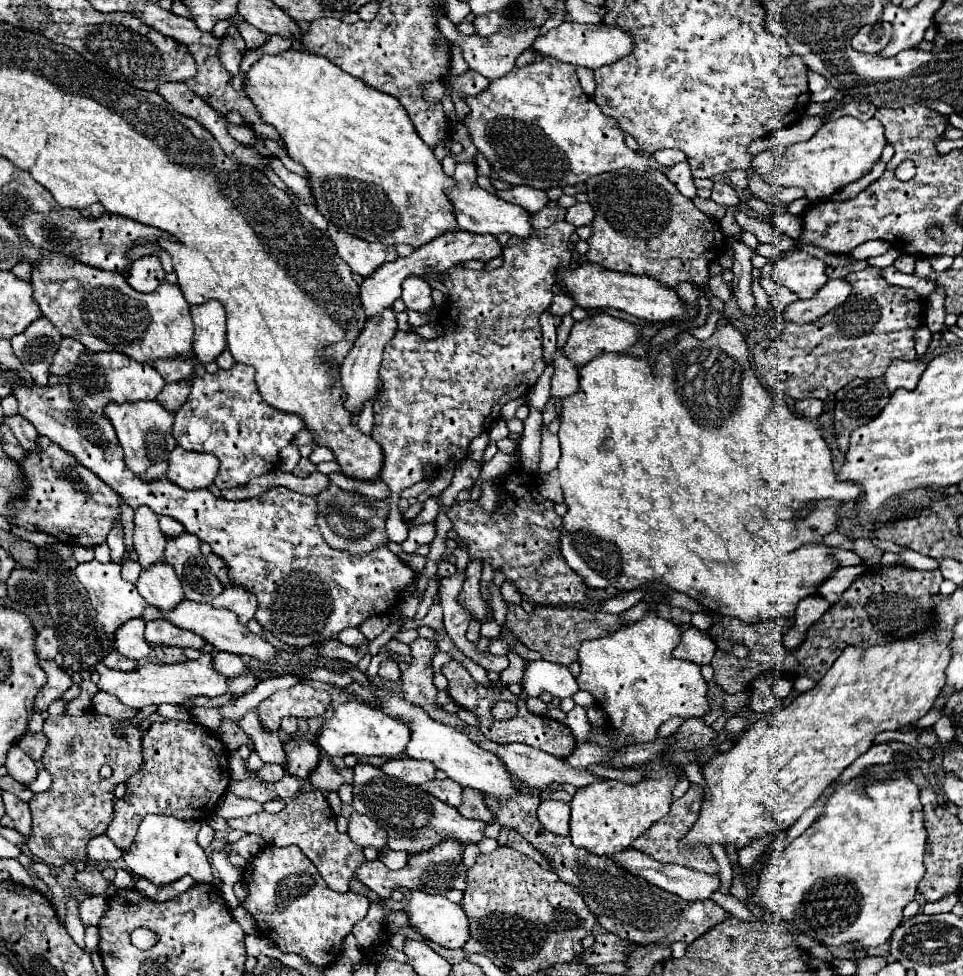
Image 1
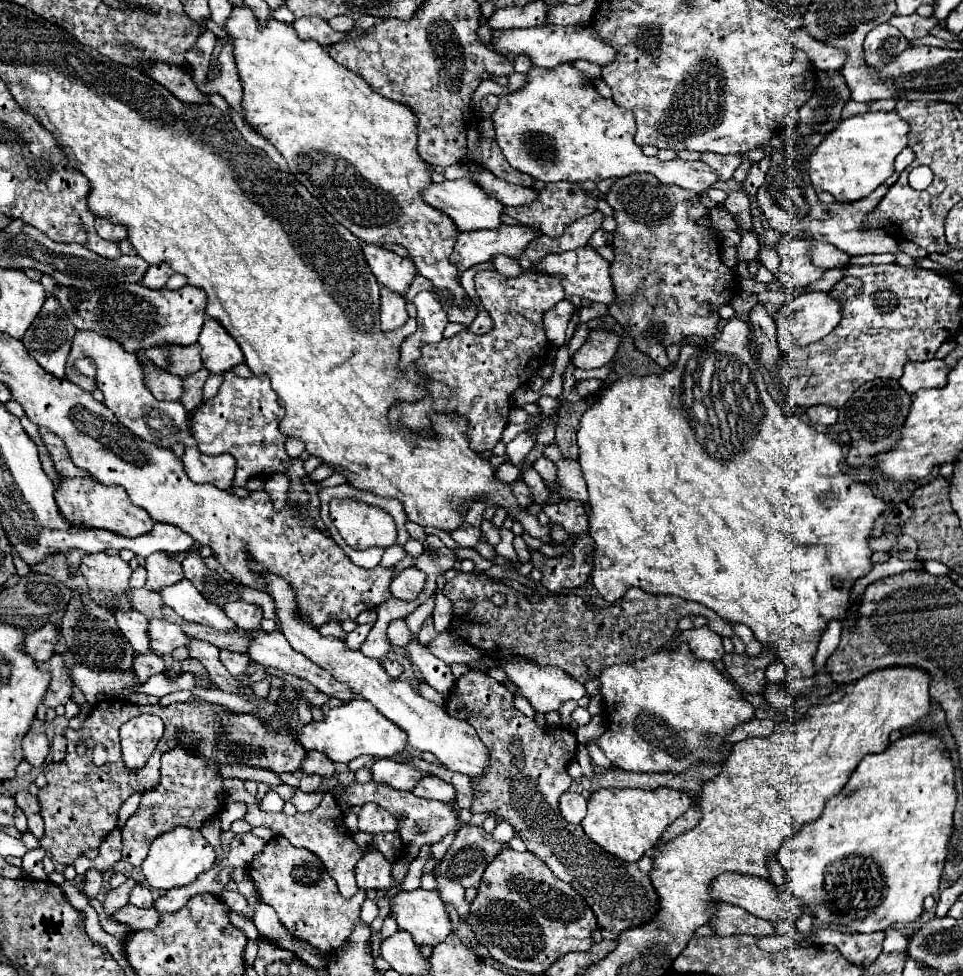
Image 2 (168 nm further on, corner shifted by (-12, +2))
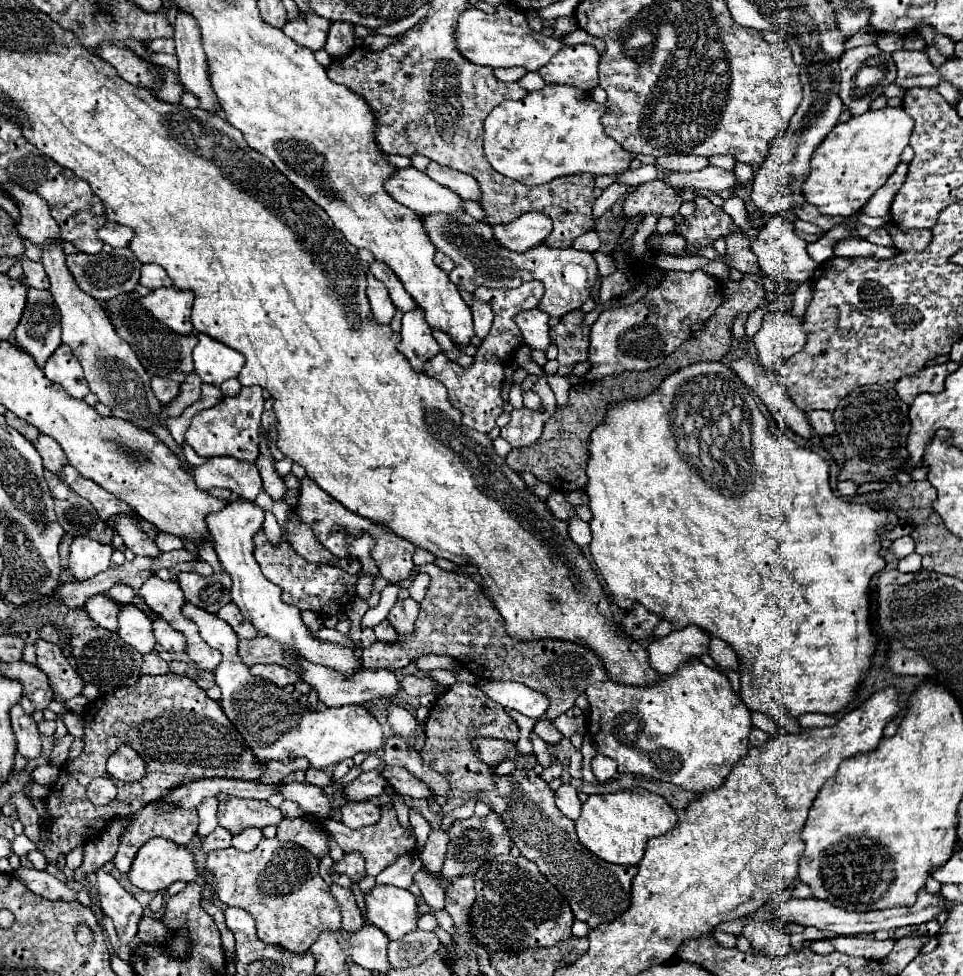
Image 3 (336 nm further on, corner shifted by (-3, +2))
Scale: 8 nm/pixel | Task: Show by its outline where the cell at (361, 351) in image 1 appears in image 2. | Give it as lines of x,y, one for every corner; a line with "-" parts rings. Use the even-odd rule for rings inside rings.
381,289
381,331
395,331
409,319
405,299
399,293

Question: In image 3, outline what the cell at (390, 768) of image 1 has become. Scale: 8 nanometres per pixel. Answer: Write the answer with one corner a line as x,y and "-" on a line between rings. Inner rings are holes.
378,769
366,771
344,787
344,797
348,801
366,801
366,799
382,795
384,785
386,785
386,779
382,779
382,775
378,775

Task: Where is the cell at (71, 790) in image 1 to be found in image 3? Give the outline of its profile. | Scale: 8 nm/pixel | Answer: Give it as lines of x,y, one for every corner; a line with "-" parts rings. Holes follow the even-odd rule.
174,673
160,677
142,675
134,687
120,687
120,691
98,697
88,703
84,725
84,751
76,761
62,765
52,793
44,799
48,807
44,827
50,843
40,841
38,847
48,863
56,863
58,855
66,855
74,847
84,845
92,835
100,833
108,821
132,815
140,807
158,801
172,787
206,777
254,781
264,771
252,751
244,747
244,739
240,739
230,719
220,711
220,703
212,701
192,679
-
118,745
132,747
144,759
146,775
138,783
116,781
116,799
106,807
92,805
86,797
86,787
96,777
108,777
106,761

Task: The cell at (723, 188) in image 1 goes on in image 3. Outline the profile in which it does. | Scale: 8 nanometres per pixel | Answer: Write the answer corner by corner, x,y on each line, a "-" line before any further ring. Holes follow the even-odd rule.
740,233
730,235
726,245
728,245
728,249
726,249
726,255
724,255
724,263
730,269
738,269
740,273
756,273
756,271
760,271
758,259
750,251
750,239
748,237
744,237

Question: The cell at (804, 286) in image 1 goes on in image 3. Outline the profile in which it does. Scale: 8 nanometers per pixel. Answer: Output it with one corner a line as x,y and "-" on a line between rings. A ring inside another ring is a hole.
784,215
770,217
768,223
764,225
764,229
758,231
758,235
752,239
750,249
758,257
758,263
760,263
760,269
764,271
764,275
768,275
772,279
784,277
784,279
790,279
792,283
812,281
812,275
814,275
814,271
818,267
810,259
810,255
806,253
806,241
796,235
794,223
788,217
784,217

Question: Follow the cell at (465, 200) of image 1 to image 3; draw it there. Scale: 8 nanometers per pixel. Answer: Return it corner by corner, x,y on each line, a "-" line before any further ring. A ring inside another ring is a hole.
414,167
396,171
384,181
384,189
394,201
402,203
404,207
412,207
412,211
418,215
436,211
456,213
462,209
460,197
456,197
446,187
440,187
436,181
428,179
428,175

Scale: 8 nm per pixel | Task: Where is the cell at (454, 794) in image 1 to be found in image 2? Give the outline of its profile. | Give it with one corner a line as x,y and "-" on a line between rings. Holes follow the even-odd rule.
427,775
425,779
421,779
421,783
417,783
417,787
413,789
413,793
417,793
419,797
429,797
429,799
437,799
437,801
455,801
457,791
451,787
451,783
435,777
435,775

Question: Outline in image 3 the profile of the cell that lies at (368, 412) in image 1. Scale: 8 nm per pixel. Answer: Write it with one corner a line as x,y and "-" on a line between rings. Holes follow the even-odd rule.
408,311
402,317
402,341
398,343
398,351
402,351
416,372
423,371
423,364
440,353
440,345
432,337
432,329
424,323
424,311

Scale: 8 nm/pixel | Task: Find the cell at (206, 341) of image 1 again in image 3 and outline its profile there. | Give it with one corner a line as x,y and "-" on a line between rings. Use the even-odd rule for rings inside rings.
198,335
198,345
194,347
194,371
204,383
220,385
226,379
238,377
244,363
244,355
236,349
230,349
208,335

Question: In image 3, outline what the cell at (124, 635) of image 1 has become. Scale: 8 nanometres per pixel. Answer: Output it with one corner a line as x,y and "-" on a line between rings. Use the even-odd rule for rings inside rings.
94,595
86,601
84,605
86,613
90,619
94,619
100,627
116,631
116,615
120,611
120,607
116,603
112,603
112,599
108,595

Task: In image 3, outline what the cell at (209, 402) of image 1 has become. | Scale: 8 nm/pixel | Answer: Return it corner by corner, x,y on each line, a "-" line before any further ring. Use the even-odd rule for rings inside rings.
256,385
242,387
240,395
224,397
218,405
196,413
186,431
186,443
202,457
230,455
240,461
254,463
258,455
258,429
260,429
262,413
264,413
262,389

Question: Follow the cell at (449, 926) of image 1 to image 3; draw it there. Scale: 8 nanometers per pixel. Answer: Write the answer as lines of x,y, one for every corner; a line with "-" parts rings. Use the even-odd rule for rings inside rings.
374,885
366,895
366,921
376,925
388,939
400,939
416,929
416,899
410,891
394,885

